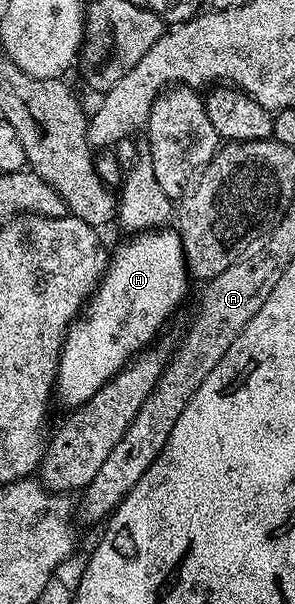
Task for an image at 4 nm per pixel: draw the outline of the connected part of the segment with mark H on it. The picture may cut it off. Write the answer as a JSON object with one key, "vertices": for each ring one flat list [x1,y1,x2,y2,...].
{"vertices":[[153,229,151,231,142,231,131,236,129,243,124,243,115,252,111,252,108,260,108,268,104,271,104,277,100,280,95,291,92,293,92,298,86,304,86,316,88,319,81,318,79,321,73,322,68,329,68,335,64,338,64,348,60,354,60,364,56,370,56,389,54,392,55,398,60,399,68,406,68,409,75,409,81,407,86,401,90,401,90,397,94,397,94,393,98,393,109,383,119,371,126,366,126,364,133,357,140,354,141,351,153,346,157,342,156,334,163,329,168,323,168,318,179,309,184,303,184,298,188,295,188,283,190,284,190,268,188,260,184,253,184,242,181,241,179,234,175,230,169,229]]}

